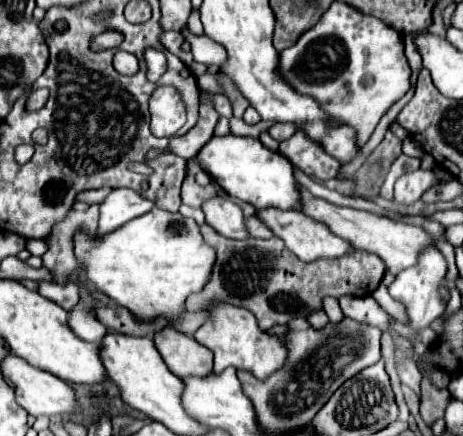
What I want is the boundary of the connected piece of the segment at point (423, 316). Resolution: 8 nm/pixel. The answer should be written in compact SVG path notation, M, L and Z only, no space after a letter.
M429 247L429 249L423 251L423 255L419 257L419 263L415 267L409 267L409 269L401 271L397 275L397 279L389 285L391 297L407 305L409 327L413 327L413 329L429 327L429 323L445 311L445 303L441 301L441 295L439 295L439 287L445 279L445 273L447 273L445 257L441 255L441 251L437 247Z

